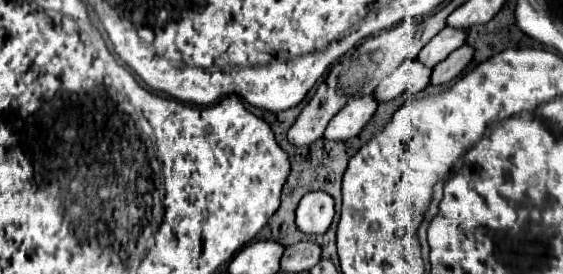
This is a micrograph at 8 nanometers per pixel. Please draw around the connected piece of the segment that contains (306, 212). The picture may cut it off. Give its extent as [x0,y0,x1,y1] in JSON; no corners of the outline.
[296,191,334,235]

